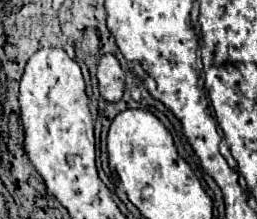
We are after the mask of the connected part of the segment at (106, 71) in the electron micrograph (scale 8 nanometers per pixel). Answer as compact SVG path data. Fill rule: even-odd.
M104 55L98 63L98 89L100 89L100 95L110 103L116 103L122 99L124 71L114 55Z

